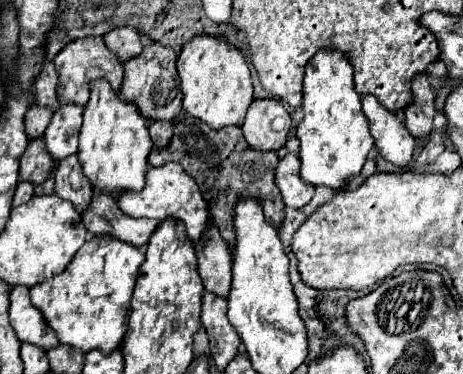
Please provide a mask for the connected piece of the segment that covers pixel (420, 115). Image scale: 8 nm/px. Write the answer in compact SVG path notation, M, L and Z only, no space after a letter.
M416 75L412 81L412 93L414 103L404 109L404 125L410 131L412 137L428 137L432 131L432 119L434 119L434 91L428 85L428 77Z

